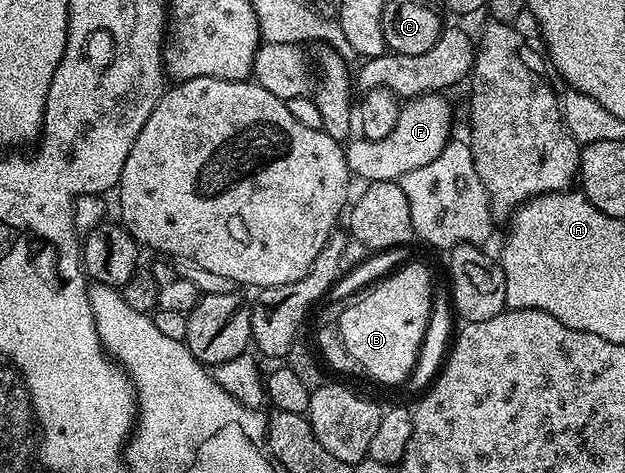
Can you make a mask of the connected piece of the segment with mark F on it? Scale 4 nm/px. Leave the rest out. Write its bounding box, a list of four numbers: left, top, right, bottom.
[345,94,453,182]

